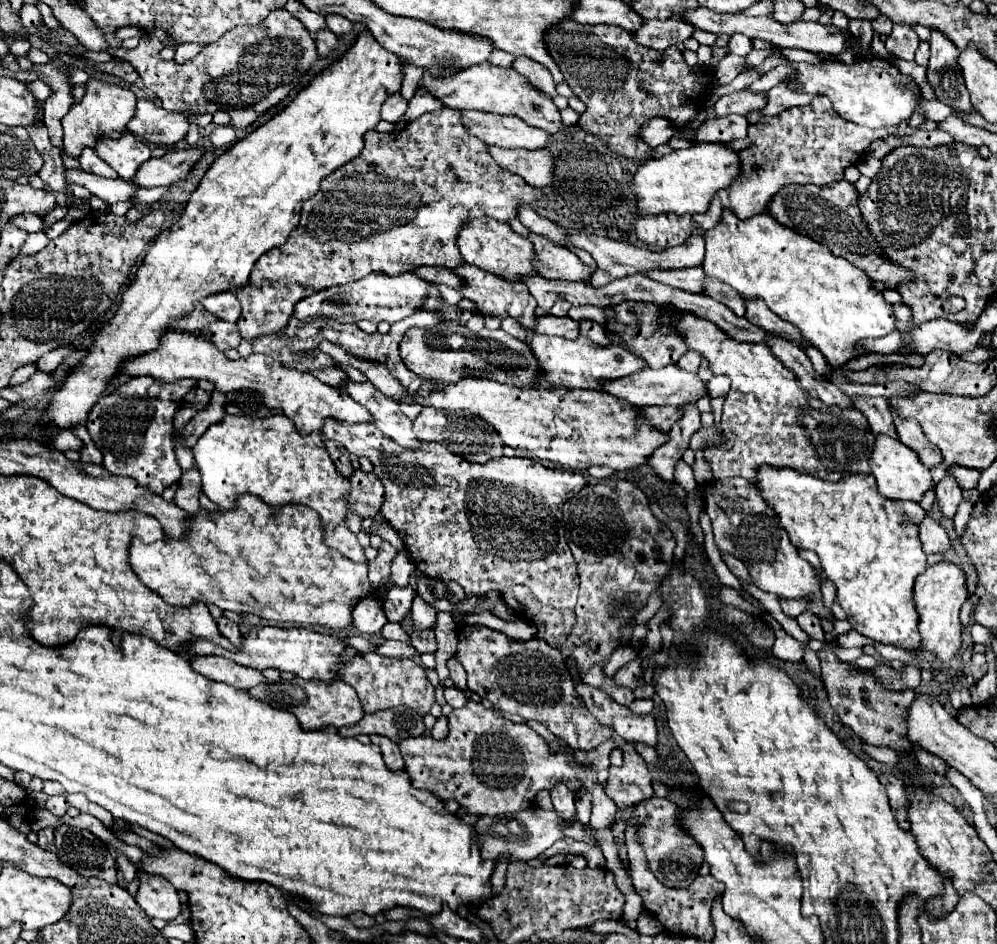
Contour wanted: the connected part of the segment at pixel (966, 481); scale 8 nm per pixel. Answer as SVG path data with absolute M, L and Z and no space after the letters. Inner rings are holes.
M949 468L947 472L957 478L959 486L961 486L963 490L977 488L977 482L979 482L979 478L981 478L981 472L975 472L975 470L971 470L971 468Z

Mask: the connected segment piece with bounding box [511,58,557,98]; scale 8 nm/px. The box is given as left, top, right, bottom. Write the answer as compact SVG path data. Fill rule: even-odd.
M515 58L515 62L511 64L513 70L517 70L521 76L527 78L527 82L547 94L549 98L555 98L557 96L557 90L555 90L555 82L553 82L553 76L547 68L543 68L543 64L535 62L535 60L527 60L527 58Z

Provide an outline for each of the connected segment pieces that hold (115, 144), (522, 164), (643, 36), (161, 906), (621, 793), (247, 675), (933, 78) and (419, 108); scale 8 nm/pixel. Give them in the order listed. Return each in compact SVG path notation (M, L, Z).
M127 132L119 140L103 140L95 150L125 180L135 178L139 166L151 158L151 150L137 136Z
M489 148L491 156L501 168L511 170L513 174L527 180L527 184L535 188L551 186L555 178L557 158L549 150L505 150L505 148Z
M669 18L669 20L643 20L643 26L635 30L631 36L637 44L663 52L669 46L687 40L693 32L695 28L691 28L691 24L683 24L683 20L679 18Z
M137 872L137 876L141 880L141 886L135 900L141 906L141 910L149 918L159 918L165 922L175 920L181 914L181 904L173 884L161 876L149 876L143 872Z
M625 742L621 750L623 750L625 764L621 768L615 768L615 766L609 768L609 780L607 780L605 792L619 810L625 810L651 798L653 786L651 786L649 766L637 754L635 744Z
M197 656L191 662L191 666L197 668L197 672L207 676L209 680L227 682L227 684L241 688L241 690L249 690L255 684L267 682L267 678L259 670L239 666L239 664L235 664L227 658L219 658L219 656Z
M933 32L931 34L931 58L929 58L929 66L927 66L927 80L937 96L939 102L947 104L949 108L953 108L955 112L963 114L963 112L973 112L973 104L969 100L969 92L965 88L965 80L963 80L963 74L959 72L959 66L955 64L957 60L957 48L951 44L951 40L947 40L941 32Z
M419 88L415 92L415 96L409 100L409 108L405 112L405 118L411 122L411 120L417 120L421 114L425 114L429 110L437 110L441 106L443 104L437 98L433 98L425 88Z

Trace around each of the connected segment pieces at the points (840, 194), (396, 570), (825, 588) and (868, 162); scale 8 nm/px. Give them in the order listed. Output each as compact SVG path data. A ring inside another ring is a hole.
M847 180L831 182L827 186L815 186L815 184L789 184L783 186L767 204L767 214L771 214L779 224L809 236L811 240L825 244L831 248L835 256L841 256L849 260L853 266L867 272L875 282L885 282L889 288L895 288L903 280L911 280L911 272L905 268L895 268L895 264L887 264L879 256L879 250L875 248L875 240L871 240L871 232L863 226L859 208L857 208L859 194L855 192L853 184Z
M401 550L401 552L395 556L393 564L391 564L391 576L395 576L397 586L409 584L409 576L413 574L413 570L415 570L415 564L413 564L411 558L407 556L407 552Z
M823 581L821 583L821 591L823 594L823 603L825 604L825 608L832 612L832 606L836 595L836 587L830 581Z
M867 156L858 162L856 167L862 175L871 179L880 170L881 160L878 160L872 156Z

